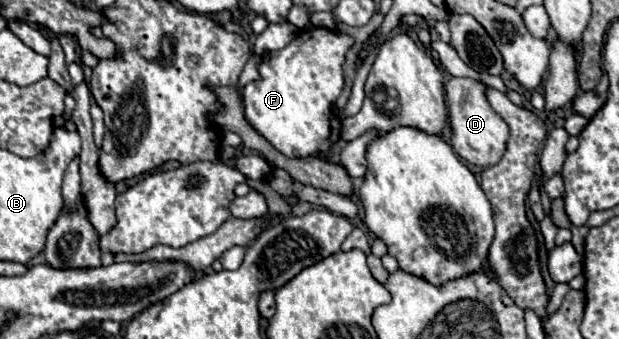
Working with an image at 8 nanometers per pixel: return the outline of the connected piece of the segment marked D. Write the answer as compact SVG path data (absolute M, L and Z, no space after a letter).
M449 78L445 84L445 102L451 124L451 146L463 160L481 168L497 164L509 140L509 126L499 114L493 112L485 92L487 86L473 78Z

